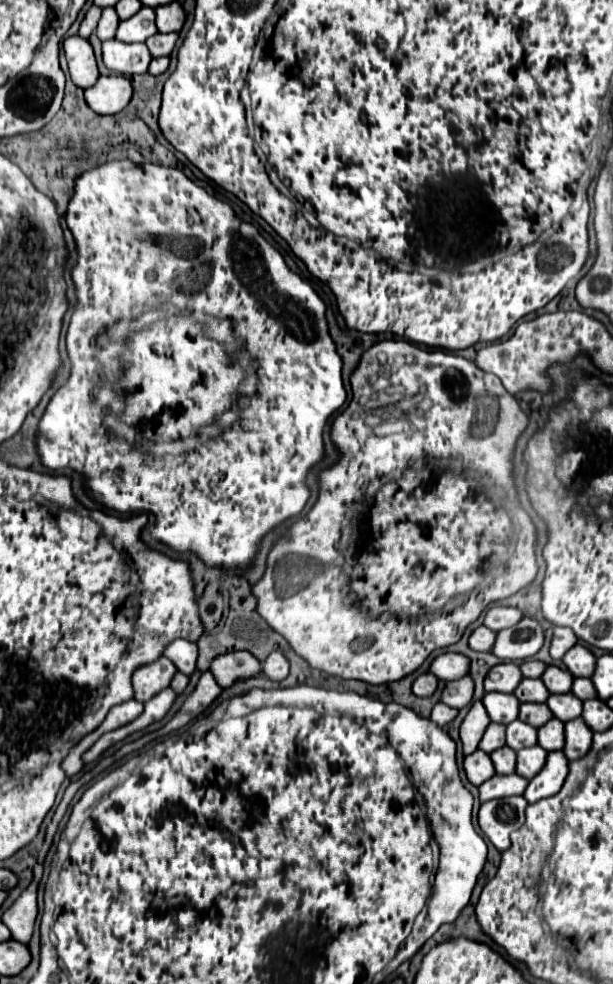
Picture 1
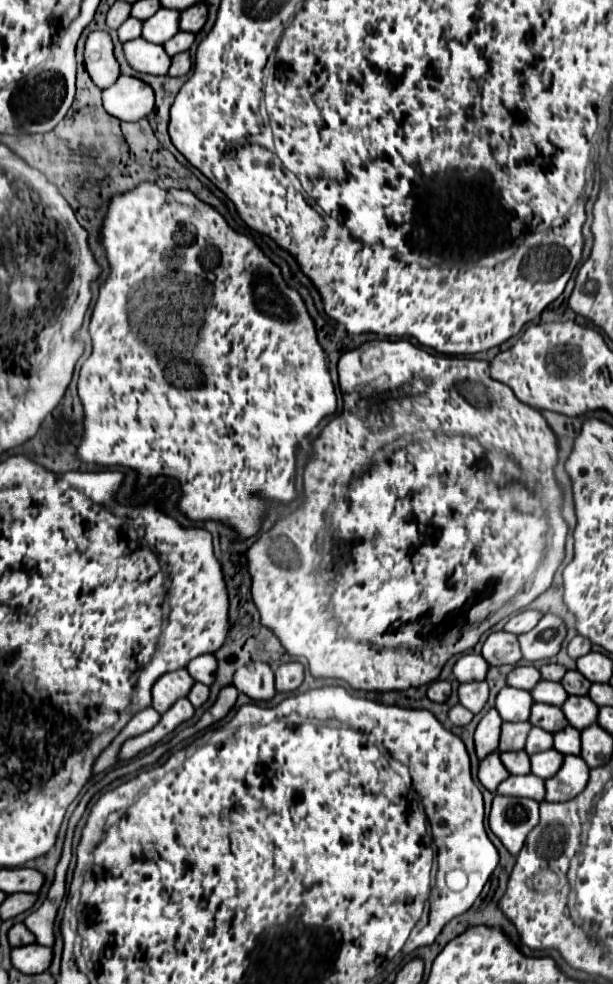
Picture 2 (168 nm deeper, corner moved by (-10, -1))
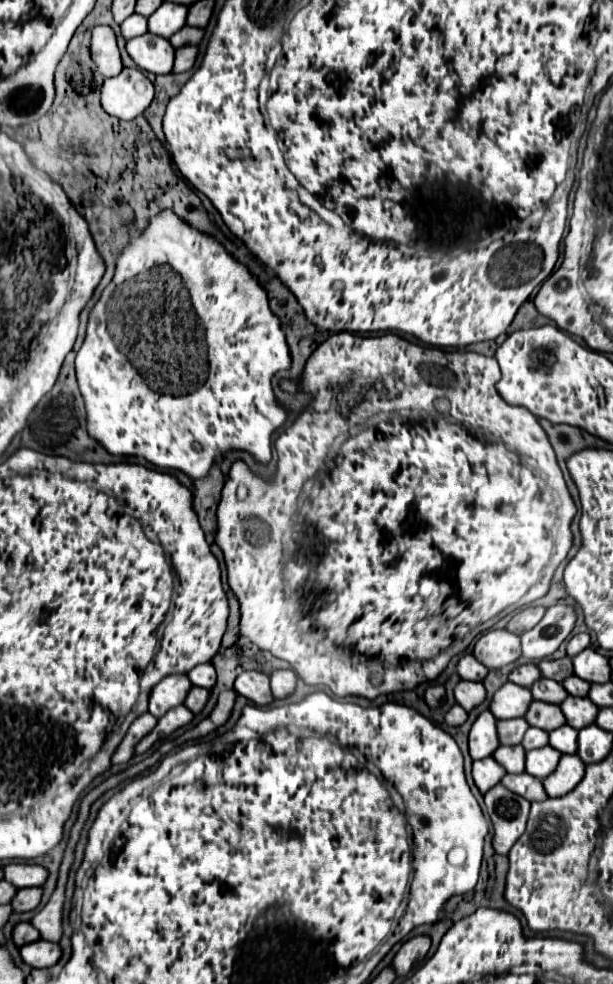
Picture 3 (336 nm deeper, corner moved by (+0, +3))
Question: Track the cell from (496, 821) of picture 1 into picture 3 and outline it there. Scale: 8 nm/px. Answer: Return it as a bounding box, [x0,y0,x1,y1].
[484,784,530,854]

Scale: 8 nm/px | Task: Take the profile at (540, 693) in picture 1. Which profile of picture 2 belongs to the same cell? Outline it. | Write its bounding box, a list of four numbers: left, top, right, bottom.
[532,680,568,706]

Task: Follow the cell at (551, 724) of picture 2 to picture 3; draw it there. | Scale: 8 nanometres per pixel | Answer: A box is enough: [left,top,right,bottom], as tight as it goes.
[524,700,566,732]

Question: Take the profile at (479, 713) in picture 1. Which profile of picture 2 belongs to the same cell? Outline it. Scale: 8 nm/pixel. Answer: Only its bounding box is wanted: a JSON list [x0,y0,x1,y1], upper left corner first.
[474,710,502,760]

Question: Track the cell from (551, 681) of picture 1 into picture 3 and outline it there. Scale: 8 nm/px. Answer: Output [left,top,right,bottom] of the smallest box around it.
[562,676,590,696]

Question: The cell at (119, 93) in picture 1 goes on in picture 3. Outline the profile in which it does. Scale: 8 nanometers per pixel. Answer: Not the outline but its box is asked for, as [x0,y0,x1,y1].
[100,68,154,120]

